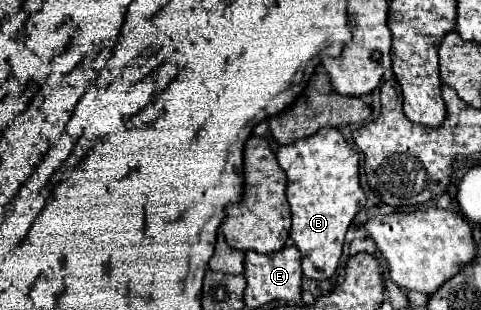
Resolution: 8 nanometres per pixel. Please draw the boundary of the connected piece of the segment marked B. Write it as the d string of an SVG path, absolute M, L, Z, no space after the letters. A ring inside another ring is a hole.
M323 127L311 137L279 147L277 161L287 175L287 201L293 217L289 237L303 255L303 275L325 281L337 269L347 227L365 205L365 193L359 185L359 155L335 127Z

